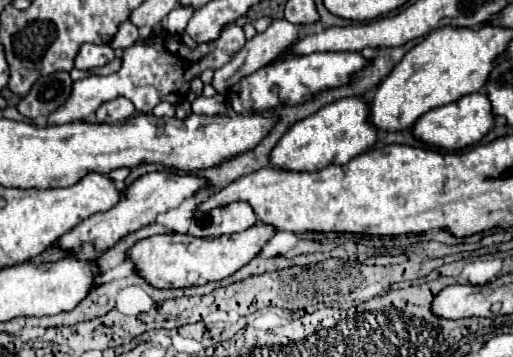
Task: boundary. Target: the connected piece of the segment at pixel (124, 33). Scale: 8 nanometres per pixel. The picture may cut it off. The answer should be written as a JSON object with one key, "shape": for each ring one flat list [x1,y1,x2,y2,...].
{"shape":[[126,20,126,22,122,22,118,34,112,38,110,46,112,46,116,52,120,52,120,50,126,50,126,48,130,48,132,44,136,44,138,38,140,38,138,28,136,28,130,20]]}

